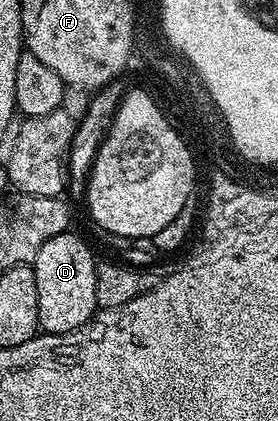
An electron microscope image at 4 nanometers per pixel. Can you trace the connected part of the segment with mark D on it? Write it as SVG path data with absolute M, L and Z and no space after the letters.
M65 233L58 237L50 237L42 249L38 249L38 257L30 264L34 273L34 281L38 281L38 321L39 330L45 335L65 335L87 323L98 308L94 281L96 280L97 256L92 256L92 251L73 233Z

